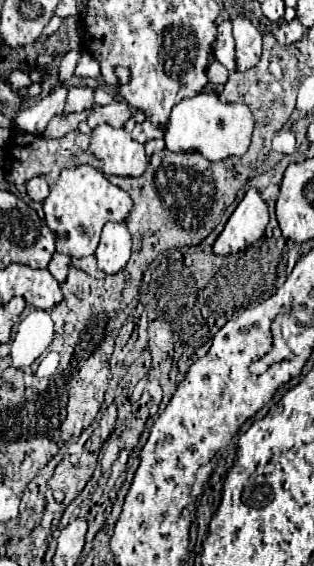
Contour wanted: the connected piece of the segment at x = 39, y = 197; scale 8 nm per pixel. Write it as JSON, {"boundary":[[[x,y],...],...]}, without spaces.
{"boundary":[[[33,177],[29,183],[27,183],[27,195],[33,199],[33,201],[45,201],[45,197],[49,195],[49,185],[43,177]]]}

